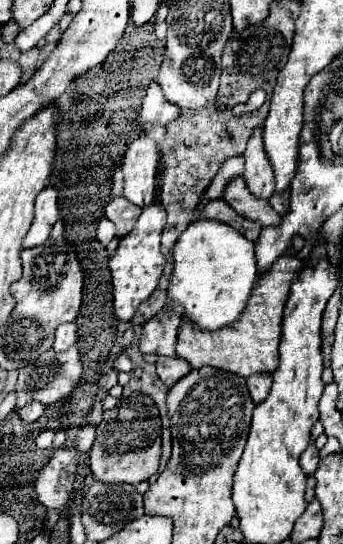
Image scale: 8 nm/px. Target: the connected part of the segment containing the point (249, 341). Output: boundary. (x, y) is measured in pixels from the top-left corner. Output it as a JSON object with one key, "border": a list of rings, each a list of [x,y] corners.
{"border":[[[280,255],[268,271],[258,275],[250,299],[246,303],[246,309],[242,311],[238,321],[232,323],[230,327],[222,327],[218,331],[202,331],[198,325],[184,319],[178,331],[176,355],[186,359],[192,369],[212,365],[216,369],[224,369],[242,377],[254,373],[274,373],[278,367],[278,343],[282,333],[284,303],[288,299],[292,279],[302,267],[304,263],[298,257]]]}

